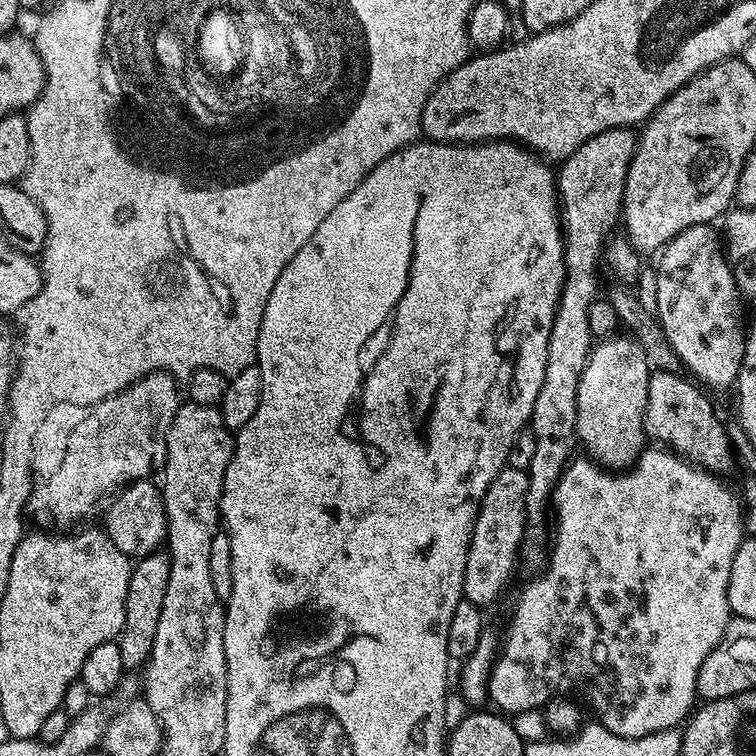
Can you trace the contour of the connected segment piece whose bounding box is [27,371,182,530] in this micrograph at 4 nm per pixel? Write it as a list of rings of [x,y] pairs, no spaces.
[[[151,372],[118,394],[102,398],[97,404],[81,407],[80,416],[49,415],[46,422],[41,423],[38,436],[41,441],[52,440],[55,436],[57,440],[52,452],[44,452],[40,460],[39,456],[32,460],[32,493],[27,507],[31,519],[33,516],[44,530],[71,529],[76,526],[71,524],[86,519],[96,507],[101,507],[100,499],[104,495],[115,494],[136,480],[149,479],[153,475],[152,463],[156,456],[157,460],[166,456],[170,422],[174,422],[174,414],[178,414],[182,403],[182,396],[176,393],[176,384],[177,377],[169,372]]]

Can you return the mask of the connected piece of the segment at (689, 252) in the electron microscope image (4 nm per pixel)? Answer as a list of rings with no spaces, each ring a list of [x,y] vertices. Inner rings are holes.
[[[695,224],[679,232],[671,242],[664,245],[658,256],[660,273],[656,276],[654,312],[660,321],[660,329],[666,334],[670,346],[676,351],[676,356],[683,367],[685,369],[688,367],[687,371],[705,389],[731,389],[736,383],[738,370],[742,366],[746,320],[745,317],[740,317],[742,297],[736,288],[736,279],[732,273],[732,266],[728,263],[721,233],[717,229],[715,232],[714,229],[712,224]]]

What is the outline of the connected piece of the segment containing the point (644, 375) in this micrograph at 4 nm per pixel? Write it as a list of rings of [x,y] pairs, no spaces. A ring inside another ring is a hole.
[[[613,335],[604,338],[593,347],[582,378],[578,382],[578,418],[576,419],[576,439],[585,448],[587,455],[605,470],[627,470],[635,464],[640,453],[645,451],[644,415],[646,414],[646,394],[650,369],[642,354],[642,346],[631,335]]]

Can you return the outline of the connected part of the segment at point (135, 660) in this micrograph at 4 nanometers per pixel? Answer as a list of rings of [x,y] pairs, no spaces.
[[[163,551],[151,552],[133,563],[130,586],[126,590],[126,618],[116,640],[118,650],[122,650],[122,666],[126,670],[143,669],[148,663],[148,655],[154,650],[158,618],[162,618],[162,601],[166,598],[166,582],[170,582],[170,562]]]

